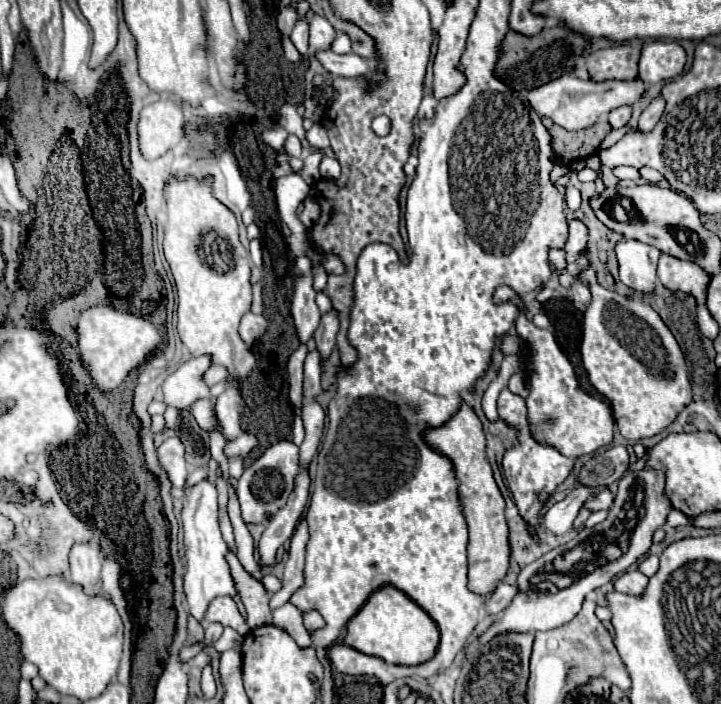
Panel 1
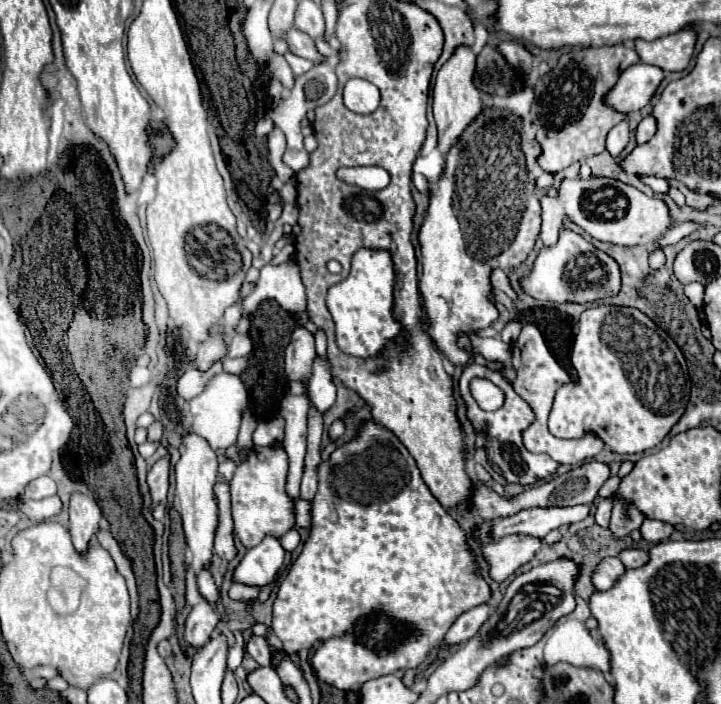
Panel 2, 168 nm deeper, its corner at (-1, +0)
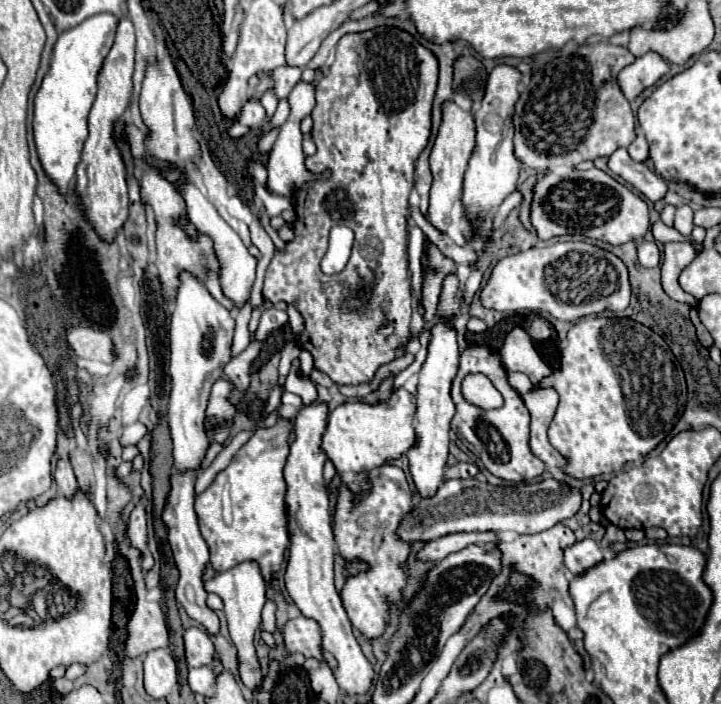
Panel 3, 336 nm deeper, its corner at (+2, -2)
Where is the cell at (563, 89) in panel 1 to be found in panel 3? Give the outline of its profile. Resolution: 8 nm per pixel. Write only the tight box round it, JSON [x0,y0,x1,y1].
[618,52,670,102]

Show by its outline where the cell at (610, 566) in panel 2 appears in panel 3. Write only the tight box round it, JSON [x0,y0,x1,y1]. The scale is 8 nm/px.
[564,538,604,574]

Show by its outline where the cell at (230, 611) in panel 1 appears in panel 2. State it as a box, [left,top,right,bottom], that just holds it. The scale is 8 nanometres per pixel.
[185,600,221,648]

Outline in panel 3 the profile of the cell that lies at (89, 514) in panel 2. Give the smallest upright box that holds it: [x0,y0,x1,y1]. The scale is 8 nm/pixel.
[54,460,78,496]

